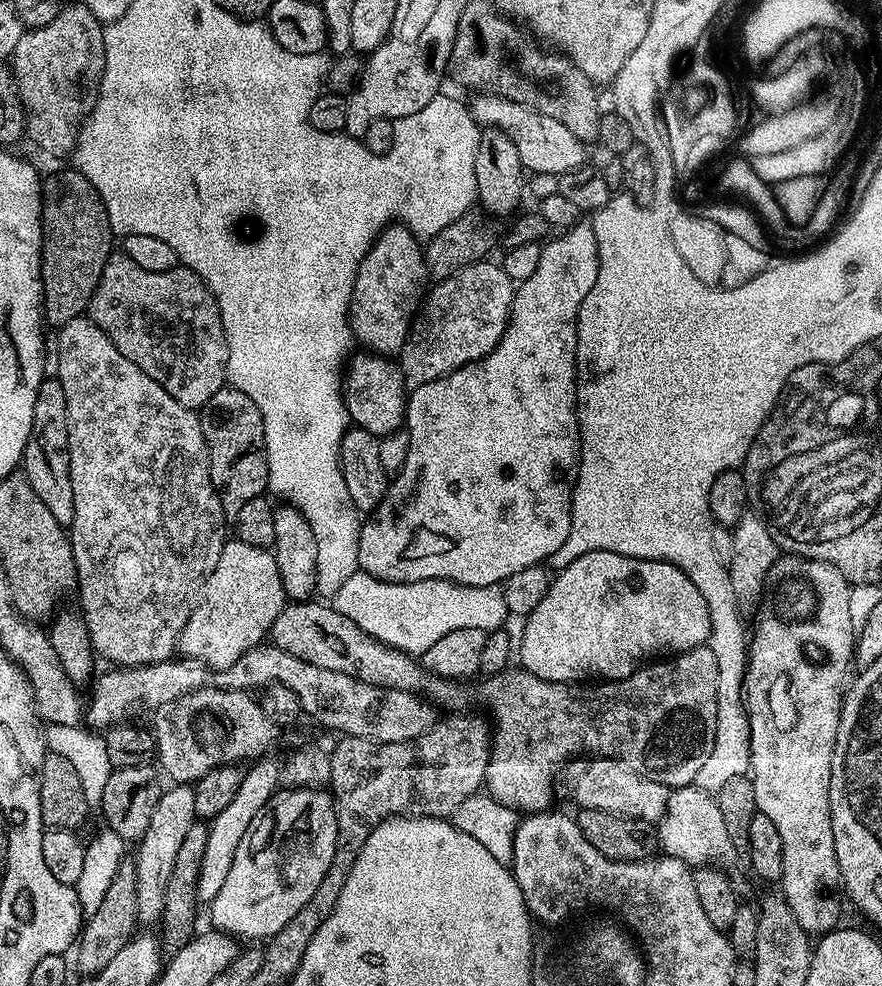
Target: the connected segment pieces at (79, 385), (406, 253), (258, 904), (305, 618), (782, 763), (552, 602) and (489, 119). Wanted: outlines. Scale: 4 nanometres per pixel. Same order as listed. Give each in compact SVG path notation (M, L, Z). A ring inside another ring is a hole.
M87 315L74 318L70 322L66 322L58 331L56 335L56 372L54 372L55 379L60 381L62 386L62 394L66 394L66 414L68 415L68 449L70 450L70 486L74 490L74 518L70 525L70 539L72 542L72 553L74 554L74 562L76 563L76 592L80 594L80 612L87 622L87 632L90 634L93 651L101 658L106 658L121 667L140 667L144 664L157 664L164 660L171 659L177 646L179 645L179 638L184 632L185 624L189 620L189 614L192 612L192 605L195 603L199 588L203 583L205 577L216 569L218 558L221 557L221 552L224 549L224 543L228 539L226 533L227 517L224 515L220 499L217 492L214 490L212 479L209 474L208 451L205 446L205 439L202 438L202 426L200 425L199 415L193 409L182 406L178 402L174 402L174 398L170 398L170 394L166 394L166 390L162 390L162 386L158 386L158 382L154 382L154 378L150 378L150 374L142 374L142 370L138 370L138 366L134 366L134 362L130 362L126 358L126 354L118 354L118 346L114 346L114 342L110 342L110 338L106 338L104 331L88 319Z
M399 222L389 224L380 233L380 237L372 241L372 249L368 251L366 258L362 258L356 271L348 307L355 343L364 344L360 346L377 356L395 357L406 342L408 329L412 327L413 319L426 295L429 284L428 263L424 260L424 248L421 241L416 239L416 235L407 226Z
M285 787L250 822L250 830L234 853L230 874L222 882L222 890L210 902L211 927L244 942L264 942L318 890L330 862L334 862L334 846L338 838L336 806L331 791L323 787Z
M288 602L283 610L274 618L270 633L271 643L276 647L294 654L294 658L302 658L319 668L326 670L338 670L347 676L356 676L365 680L367 684L377 684L380 688L397 688L403 692L414 692L427 698L433 705L452 704L460 696L461 685L454 680L446 680L442 676L433 674L425 668L417 657L409 656L382 641L375 640L368 633L364 633L350 618L344 617L333 606L324 604L312 604L313 602Z
M777 555L774 566L768 572L768 580L764 584L764 595L755 609L756 625L750 628L750 643L748 646L748 669L744 675L744 705L750 722L750 777L754 788L754 802L756 811L766 814L770 822L778 830L782 838L782 870L784 876L779 880L782 889L784 903L790 906L794 912L794 918L798 918L798 926L809 934L823 934L831 932L841 923L840 900L835 896L836 888L841 887L840 867L838 858L834 854L834 830L830 818L830 770L834 758L834 742L838 734L838 722L840 721L840 705L842 703L842 687L840 683L848 672L848 664L853 663L854 649L856 646L857 629L850 622L850 585L847 578L834 566L830 566L825 560L811 560L805 556Z
M591 552L582 554L582 558L574 558L574 562L570 562L570 566L559 569L551 577L546 590L546 598L542 598L542 602L538 602L538 606L534 606L534 610L529 616L523 617L522 624L524 624L524 633L521 634L520 640L518 636L518 660L524 663L521 664L523 671L534 674L543 680L562 682L563 684L607 682L625 680L636 669L644 667L645 664L655 661L657 658L671 658L679 653L688 652L692 648L707 645L710 634L710 610L706 606L706 598L702 598L698 586L694 586L694 582L690 582L690 578L686 578L686 574L682 574L682 570L678 570L678 566L674 566L670 562L630 558L626 554L614 554L613 552Z
M476 94L471 97L470 111L476 123L484 128L497 128L518 146L518 158L522 158L525 169L529 173L541 172L560 177L563 172L574 172L585 163L585 141L579 140L558 118L550 118L546 114L538 114L533 108L522 106L513 100L501 96Z

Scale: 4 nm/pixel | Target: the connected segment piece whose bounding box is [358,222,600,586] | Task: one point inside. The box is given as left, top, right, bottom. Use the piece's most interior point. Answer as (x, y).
(486, 490)

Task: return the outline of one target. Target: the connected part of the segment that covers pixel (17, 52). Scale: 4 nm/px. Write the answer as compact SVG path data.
M80 2L69 8L61 7L54 22L41 28L27 29L24 36L18 38L18 46L14 46L10 71L16 80L16 88L20 91L20 101L24 104L27 135L40 140L42 147L52 148L56 156L64 156L67 152L69 155L75 149L76 140L88 123L88 115L92 113L100 97L100 83L106 66L104 30L105 25L94 18L87 3Z

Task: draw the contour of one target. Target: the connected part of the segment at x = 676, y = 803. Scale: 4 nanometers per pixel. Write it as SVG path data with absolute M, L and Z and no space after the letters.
M695 783L669 791L666 815L658 825L658 844L667 855L677 856L689 866L720 862L723 856L733 855L734 852L715 795L697 788Z

